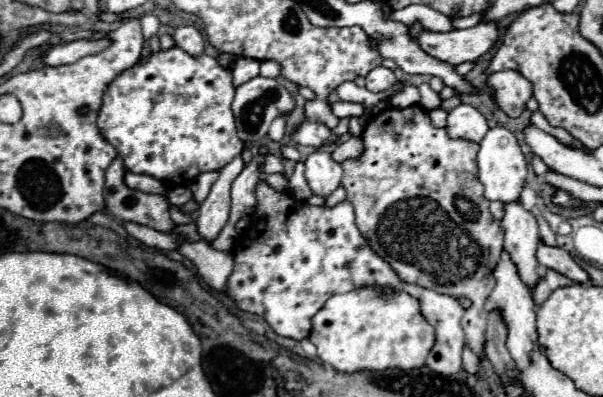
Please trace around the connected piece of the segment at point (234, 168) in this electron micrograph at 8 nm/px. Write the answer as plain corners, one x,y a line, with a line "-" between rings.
240,157
232,159
224,169
220,169
218,181
214,183
208,199
198,209
196,231
208,243
218,237
218,233
224,227
224,223
228,221
228,213
230,213
230,185
240,175
242,169
244,169
244,165
242,165

